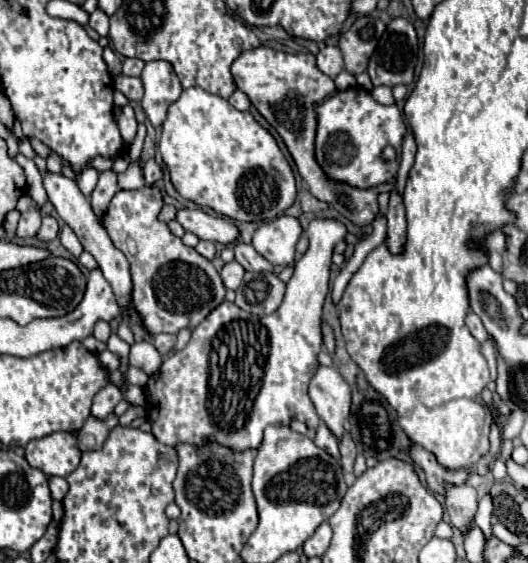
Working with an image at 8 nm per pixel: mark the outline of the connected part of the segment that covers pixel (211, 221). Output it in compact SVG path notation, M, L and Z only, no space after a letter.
M179 209L175 219L183 225L185 231L195 233L199 239L215 241L221 245L227 245L239 239L239 229L233 223L221 217L213 217L201 209Z

